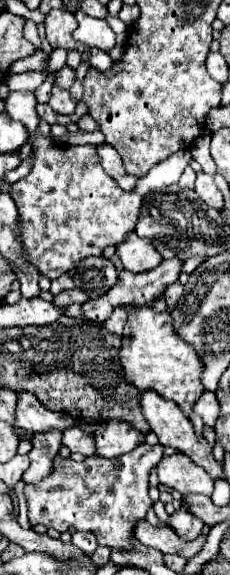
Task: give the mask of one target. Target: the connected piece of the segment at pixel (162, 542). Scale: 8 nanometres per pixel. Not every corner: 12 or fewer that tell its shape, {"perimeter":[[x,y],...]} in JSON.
{"perimeter":[[138,522],[142,544],[184,558],[202,550],[206,536],[186,542],[170,526]]}

